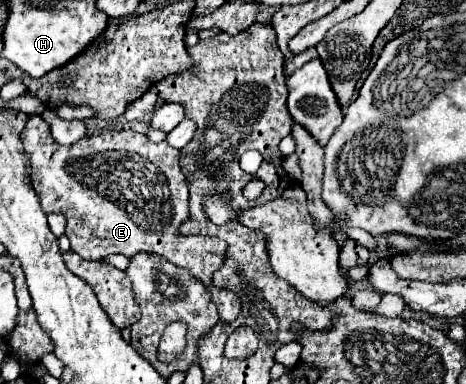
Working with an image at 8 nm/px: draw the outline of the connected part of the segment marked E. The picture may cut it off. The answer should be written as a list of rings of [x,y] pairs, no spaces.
[[[31,116],[25,130],[23,130],[23,146],[27,154],[31,156],[31,168],[33,168],[33,184],[35,192],[39,194],[43,210],[49,212],[61,212],[67,216],[67,230],[65,234],[71,240],[71,250],[77,252],[85,260],[103,260],[109,254],[123,254],[127,258],[147,252],[163,256],[165,260],[189,270],[199,278],[207,290],[211,290],[211,296],[215,298],[215,304],[219,306],[221,322],[233,322],[241,312],[241,300],[235,292],[225,288],[213,286],[213,272],[219,270],[225,262],[227,254],[227,242],[221,238],[199,238],[199,236],[187,236],[179,238],[177,228],[181,222],[187,220],[187,180],[179,166],[181,152],[171,148],[165,140],[155,144],[141,132],[131,132],[131,128],[125,130],[103,130],[101,134],[85,136],[79,142],[65,146],[57,144],[49,130],[47,122],[39,116]]]

